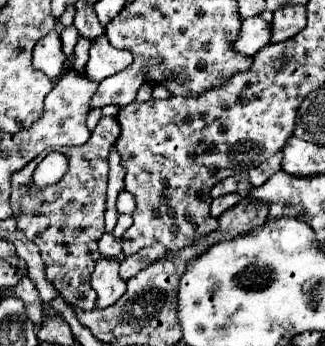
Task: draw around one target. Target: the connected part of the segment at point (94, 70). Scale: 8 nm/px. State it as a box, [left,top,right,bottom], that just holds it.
[85,36,133,82]

